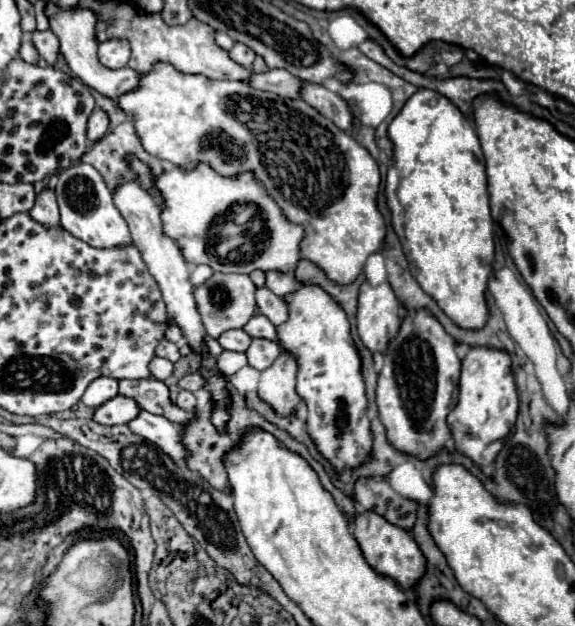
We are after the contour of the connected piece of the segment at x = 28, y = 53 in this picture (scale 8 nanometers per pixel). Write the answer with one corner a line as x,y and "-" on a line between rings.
24,41
22,43
22,47
20,47
20,57
26,61
26,63
30,63
30,65
38,65
38,67
46,67
48,63
36,53
36,49
32,49
32,41

